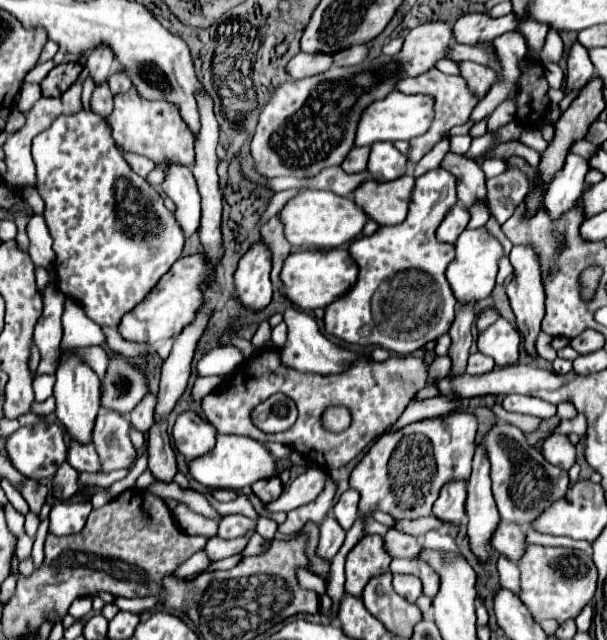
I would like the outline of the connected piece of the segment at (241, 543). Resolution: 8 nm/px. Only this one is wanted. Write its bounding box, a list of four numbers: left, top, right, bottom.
[205,533,253,559]

